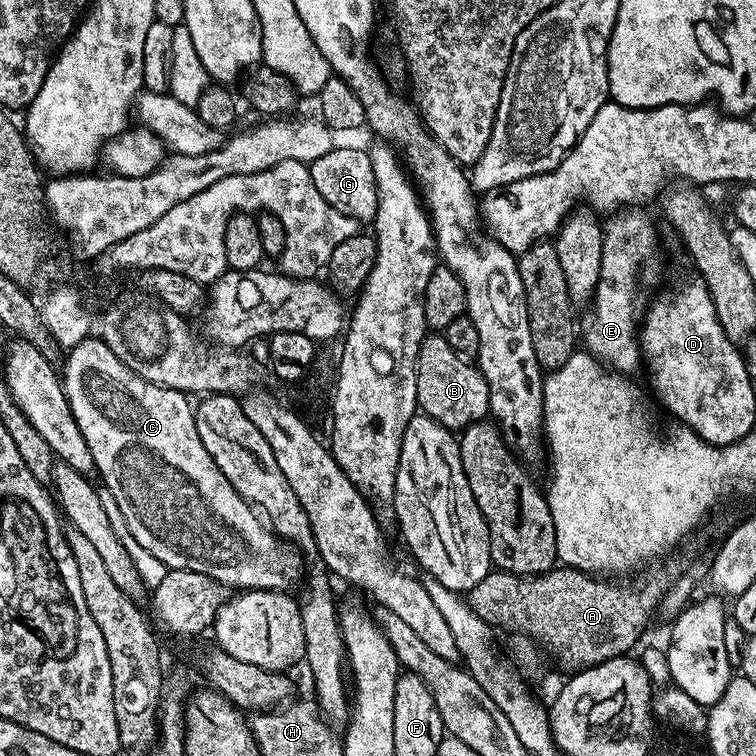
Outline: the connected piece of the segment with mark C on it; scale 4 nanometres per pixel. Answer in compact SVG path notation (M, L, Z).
M89 338L78 342L67 353L67 356L68 361L64 364L64 372L62 368L62 383L68 405L78 422L78 430L82 430L82 438L86 438L86 446L90 446L90 454L96 463L95 471L100 472L101 478L104 479L104 484L108 487L106 489L107 495L112 496L114 502L118 502L118 510L122 510L124 528L133 535L134 543L158 558L168 570L194 571L198 574L208 575L210 580L216 580L232 590L283 593L299 576L301 579L302 557L299 551L291 544L281 540L272 531L271 527L258 515L257 509L246 503L238 494L238 490L234 490L234 486L230 486L230 482L226 482L226 474L222 474L222 470L218 470L214 458L210 458L210 454L206 454L206 446L202 446L202 438L198 438L193 401L188 401L191 399L185 393L146 382L141 376L131 372L118 358L118 354L114 354L114 350L110 350L110 346L106 346L106 342L99 338Z

